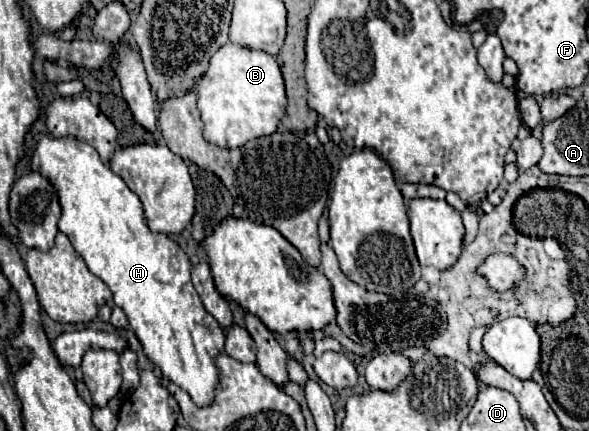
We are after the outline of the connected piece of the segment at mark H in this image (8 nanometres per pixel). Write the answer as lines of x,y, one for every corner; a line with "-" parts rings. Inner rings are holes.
37,132
37,134
35,134
35,152
33,152
31,160
29,160
29,170
31,170
31,172
39,172
39,174
55,188
55,194
57,194
59,204
61,204
61,210
63,210
61,220
59,220
59,230
71,240
75,252
85,260
87,268
89,268
95,276
99,276
99,278
111,288
115,304
117,304
119,308
123,308
123,312
127,314
129,324
131,324
131,328
135,330
135,334
137,334
137,338
139,338
139,342
141,342
143,352
147,354
147,358
151,358
151,362
161,370
161,374
163,374
165,378
169,378
171,382
179,384
183,390
187,390
187,392
191,394
191,398
195,400
195,404
199,404
199,406
211,404
211,400
213,400
213,396
215,396
215,386
217,386
217,380
219,380
219,372
217,372
217,368
215,368
215,356
223,350
225,334
223,334
223,330
219,328
217,320
203,308
203,304
201,304
201,300
199,300
199,296
197,296
197,292
195,292
195,288
193,288
193,284
191,284
191,262
189,262
187,254
185,254
173,240
169,240
165,234
153,234
153,232
147,228
145,216
143,216
143,206
141,206
139,198
127,188
127,184
125,184
117,174
111,172
111,168
109,168
105,162
101,162
101,158
99,158
99,154
95,152
95,148
91,148
87,142
83,142
83,140
75,138
75,136
51,138
51,136
43,134
43,132

